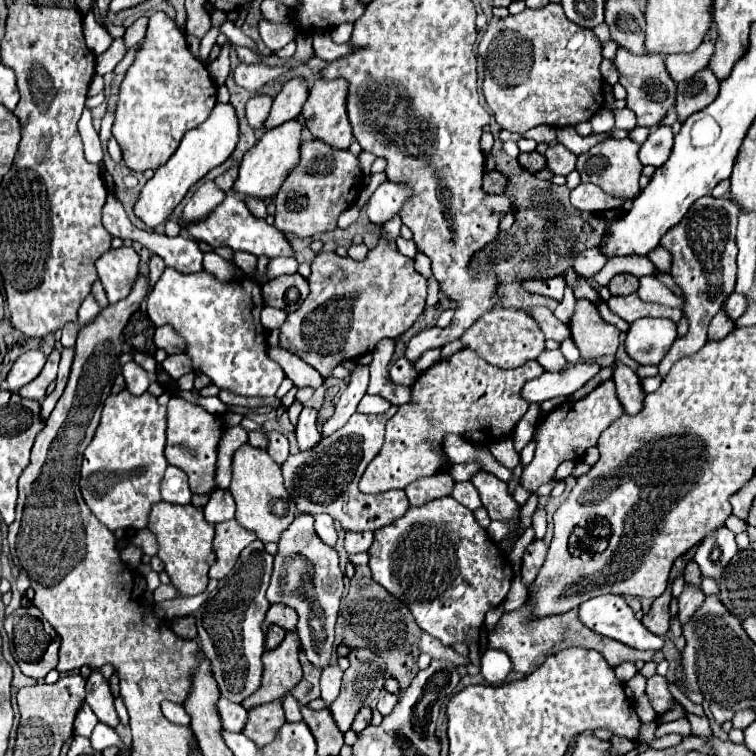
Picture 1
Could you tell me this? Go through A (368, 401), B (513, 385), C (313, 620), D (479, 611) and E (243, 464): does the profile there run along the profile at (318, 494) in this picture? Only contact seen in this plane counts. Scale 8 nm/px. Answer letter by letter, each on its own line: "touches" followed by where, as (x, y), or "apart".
A: touches (373, 413)
B: touches (372, 459)
C: touches (307, 513)
D: touches (393, 521)
E: touches (289, 491)

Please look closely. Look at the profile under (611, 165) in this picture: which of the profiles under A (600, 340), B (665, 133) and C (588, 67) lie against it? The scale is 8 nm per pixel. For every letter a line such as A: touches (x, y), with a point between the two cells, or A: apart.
A: apart
B: touches (638, 156)
C: apart

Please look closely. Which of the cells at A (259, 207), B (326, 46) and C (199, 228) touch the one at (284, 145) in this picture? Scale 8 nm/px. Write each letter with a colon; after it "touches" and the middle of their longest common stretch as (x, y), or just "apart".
A: touches (254, 197)
B: apart
C: touches (237, 194)

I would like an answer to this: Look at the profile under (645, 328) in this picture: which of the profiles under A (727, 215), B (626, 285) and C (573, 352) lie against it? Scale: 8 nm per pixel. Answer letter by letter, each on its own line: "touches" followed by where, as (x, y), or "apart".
A: touches (666, 352)
B: apart
C: apart

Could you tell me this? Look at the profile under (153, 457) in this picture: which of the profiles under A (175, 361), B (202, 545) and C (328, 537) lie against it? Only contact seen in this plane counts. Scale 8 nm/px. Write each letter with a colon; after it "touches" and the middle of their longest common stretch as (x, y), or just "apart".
A: apart
B: touches (150, 512)
C: apart

